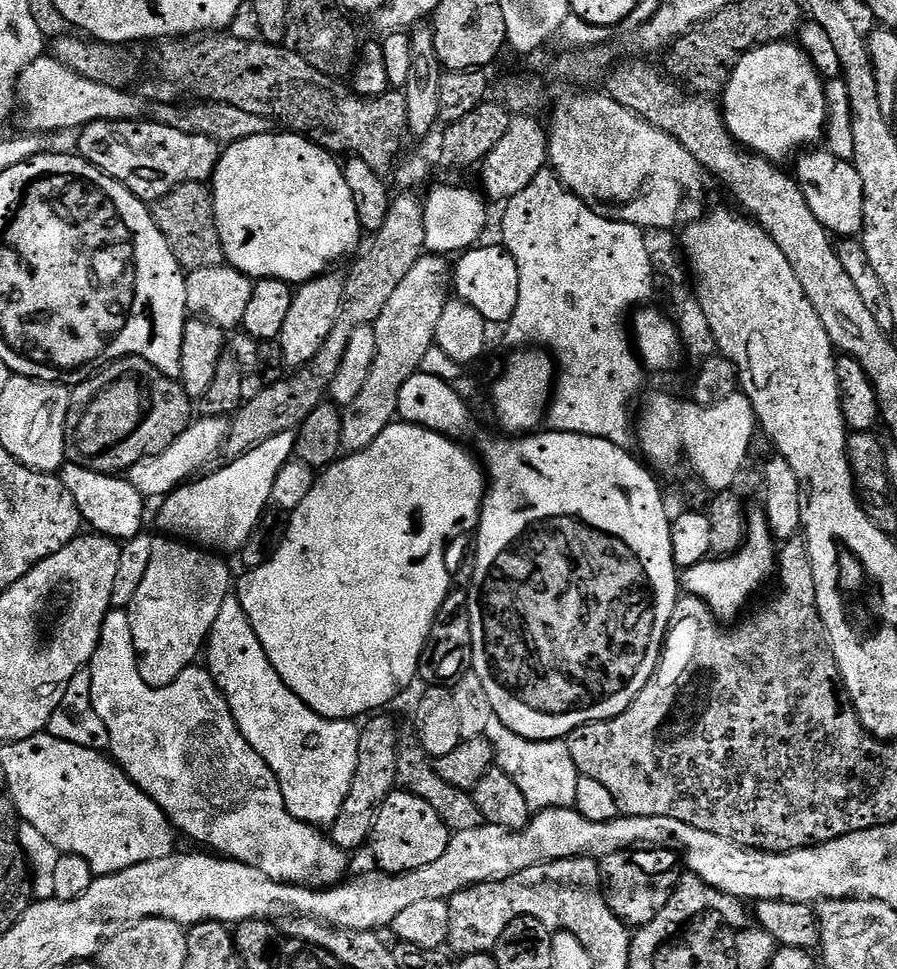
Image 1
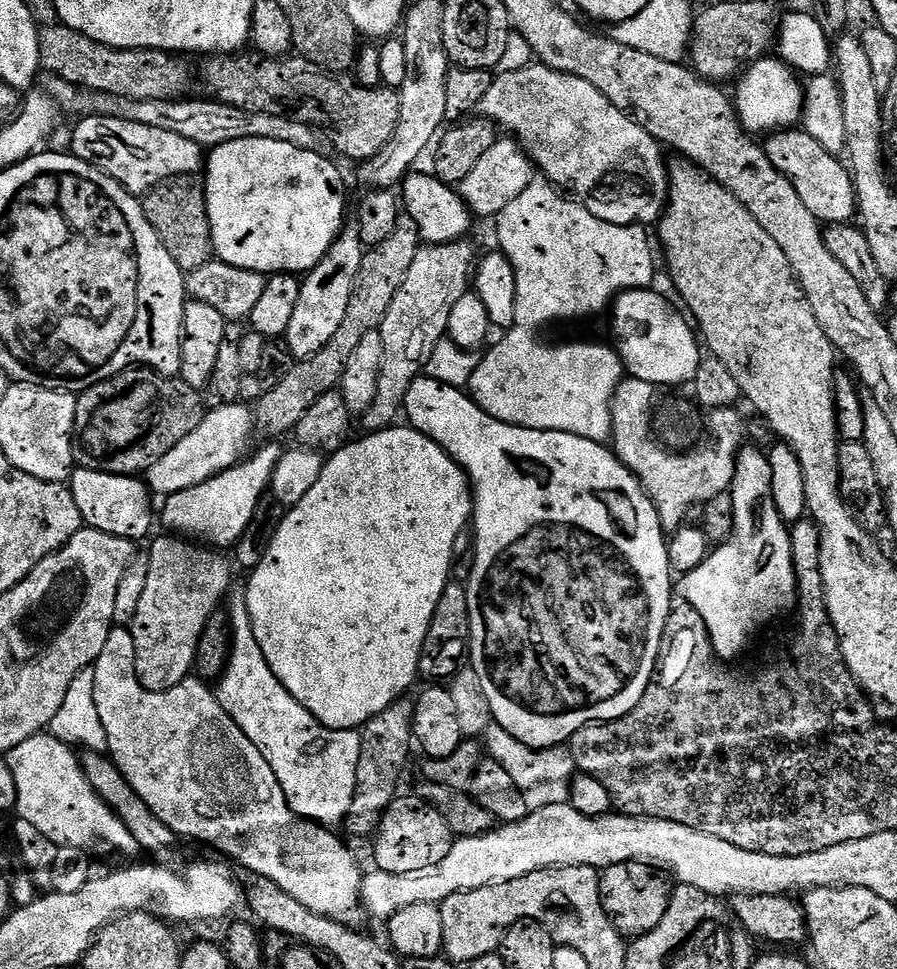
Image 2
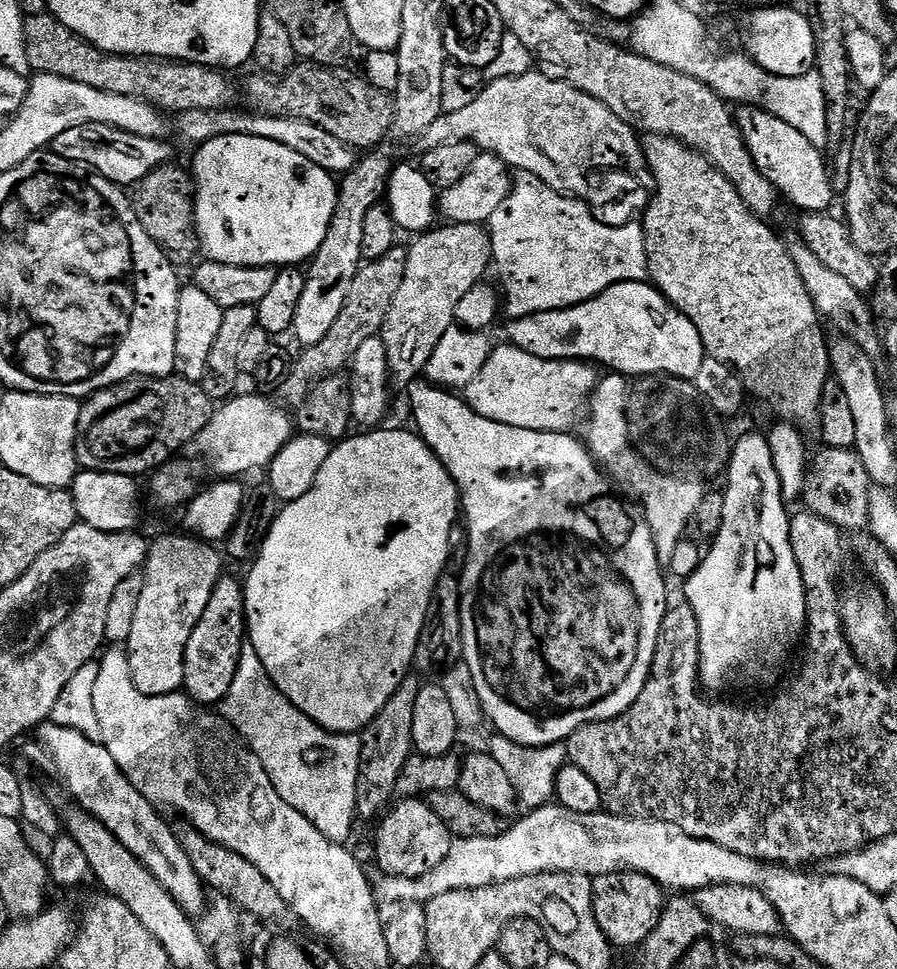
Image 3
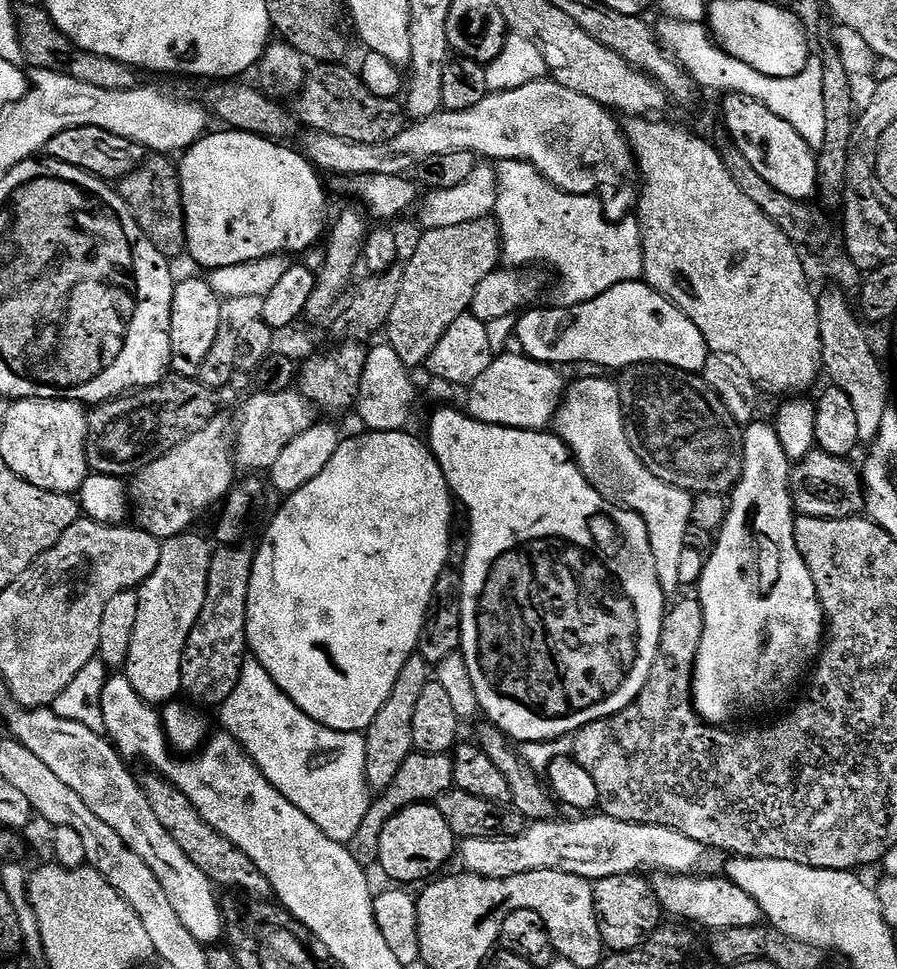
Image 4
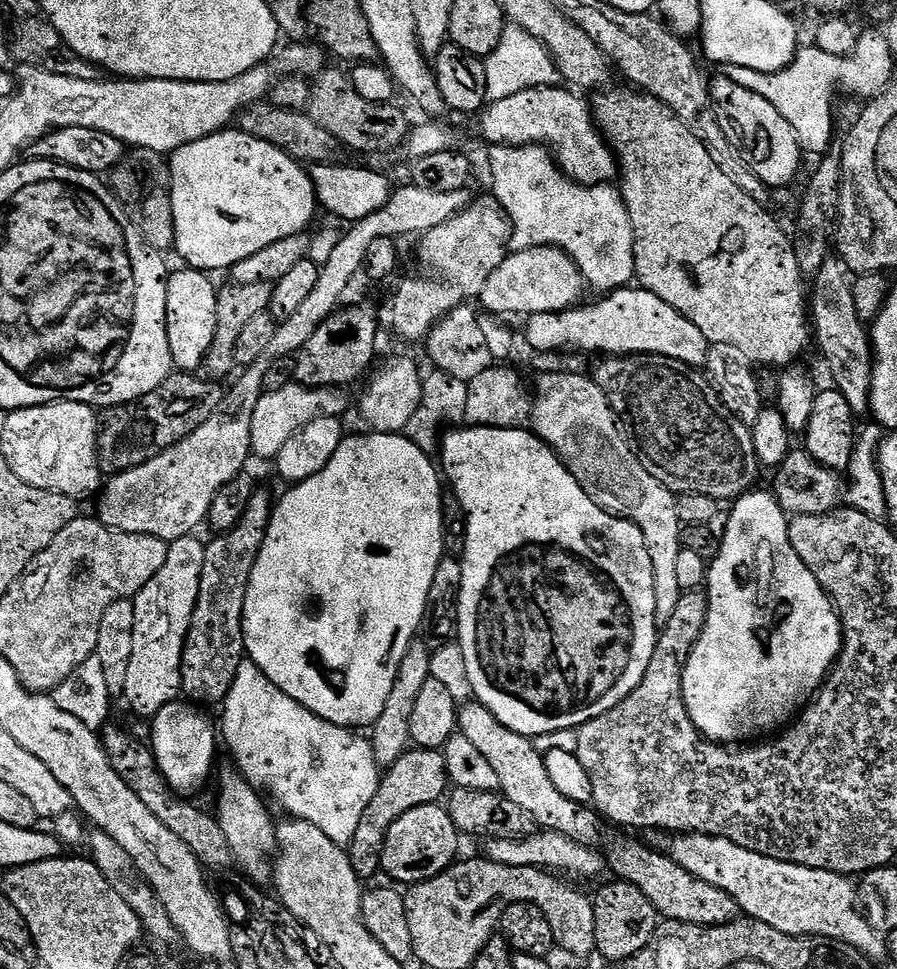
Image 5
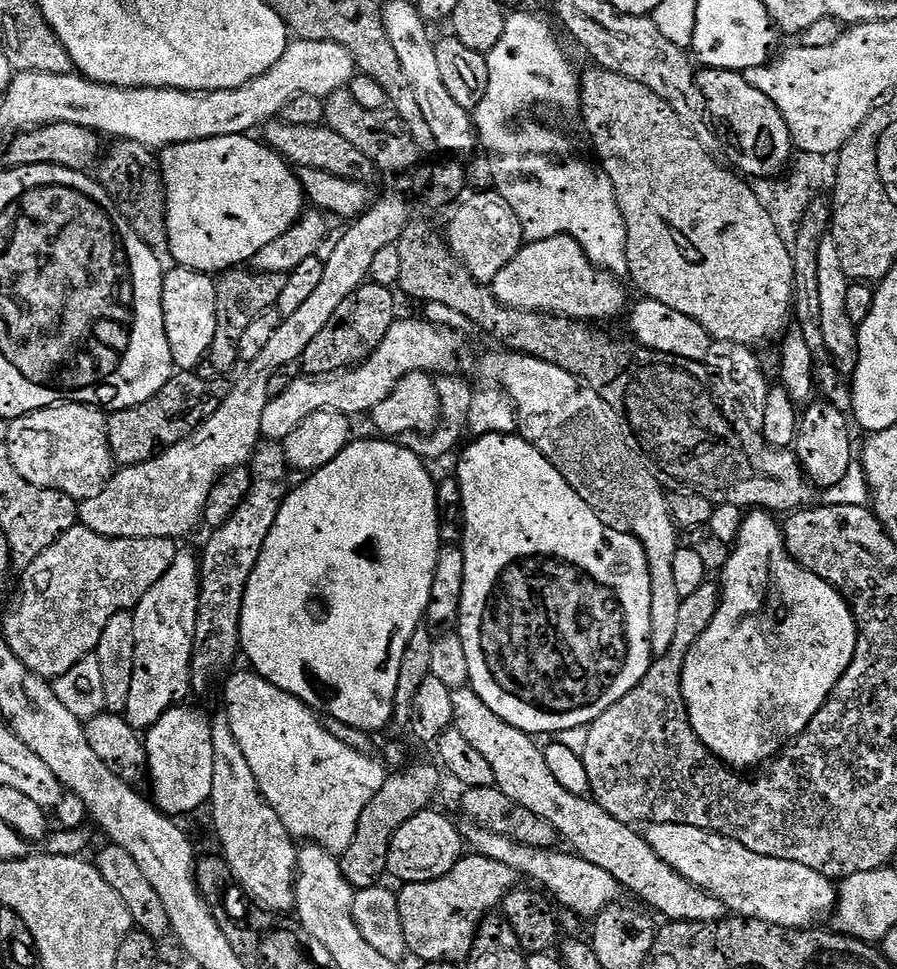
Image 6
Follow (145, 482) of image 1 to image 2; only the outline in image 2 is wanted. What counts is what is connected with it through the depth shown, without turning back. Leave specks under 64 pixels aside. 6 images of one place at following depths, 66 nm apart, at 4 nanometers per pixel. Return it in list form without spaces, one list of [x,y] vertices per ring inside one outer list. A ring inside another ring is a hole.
[[[237,402],[213,407],[205,415],[204,421],[198,426],[198,430],[193,430],[191,434],[186,434],[186,438],[182,438],[182,442],[178,442],[178,446],[174,446],[174,450],[170,450],[170,454],[166,454],[163,458],[158,458],[158,462],[154,462],[154,466],[148,468],[146,473],[147,487],[157,497],[160,495],[160,498],[173,496],[182,490],[190,490],[194,486],[206,482],[211,476],[216,476],[245,459],[250,452],[248,443],[251,442],[252,436],[254,437],[254,412],[247,403]]]

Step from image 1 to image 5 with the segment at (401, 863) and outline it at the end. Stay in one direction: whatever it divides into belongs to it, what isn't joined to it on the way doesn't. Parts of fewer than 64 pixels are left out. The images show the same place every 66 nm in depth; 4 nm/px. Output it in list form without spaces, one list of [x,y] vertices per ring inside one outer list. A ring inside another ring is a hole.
[[[439,803],[418,806],[402,814],[398,822],[390,826],[382,850],[380,867],[383,875],[388,875],[397,885],[421,884],[457,863],[456,851],[460,848],[461,833],[457,832],[447,807]]]

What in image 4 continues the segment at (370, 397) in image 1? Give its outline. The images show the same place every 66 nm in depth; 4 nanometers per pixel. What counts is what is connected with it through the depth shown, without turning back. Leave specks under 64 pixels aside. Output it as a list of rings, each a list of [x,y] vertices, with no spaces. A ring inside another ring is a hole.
[[[495,219],[429,228],[423,234],[425,236],[417,242],[408,265],[402,268],[398,302],[394,302],[394,310],[390,310],[386,325],[387,343],[392,345],[400,361],[412,370],[429,359],[446,330],[469,311],[478,282],[498,268],[498,225]]]

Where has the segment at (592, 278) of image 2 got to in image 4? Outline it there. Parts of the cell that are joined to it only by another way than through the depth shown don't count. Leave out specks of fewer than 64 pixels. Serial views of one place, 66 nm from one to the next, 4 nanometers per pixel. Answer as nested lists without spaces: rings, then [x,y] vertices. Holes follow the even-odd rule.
[[[502,160],[495,165],[498,248],[509,269],[524,270],[527,264],[549,264],[564,281],[560,284],[561,305],[581,304],[616,284],[640,280],[644,274],[644,247],[640,241],[640,222],[636,218],[610,221],[604,216],[596,196],[575,196],[556,188],[540,171],[526,162]],[[523,354],[497,355],[488,370],[474,381],[466,392],[467,415],[483,424],[521,428],[531,432],[545,431],[555,421],[566,391],[566,381],[556,366],[541,366]]]

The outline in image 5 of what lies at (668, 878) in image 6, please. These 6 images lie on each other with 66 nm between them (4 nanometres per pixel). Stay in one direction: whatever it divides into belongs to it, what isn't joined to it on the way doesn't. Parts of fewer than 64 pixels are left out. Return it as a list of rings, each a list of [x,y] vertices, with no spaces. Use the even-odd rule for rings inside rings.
[[[464,702],[459,705],[458,732],[490,761],[490,766],[498,774],[502,795],[514,802],[514,806],[522,806],[522,810],[535,818],[541,829],[566,834],[579,844],[599,845],[599,840],[604,836],[603,826],[605,827],[600,813],[587,804],[570,802],[566,794],[554,790],[554,782],[550,782],[550,774],[546,774],[543,755],[529,737],[502,726],[502,722],[498,722],[498,718],[490,714],[488,707],[479,702]],[[616,840],[606,851],[606,864],[609,869],[616,871],[619,879],[628,884],[638,886],[646,898],[655,906],[657,913],[664,920],[690,922],[702,926],[729,924],[737,919],[738,907],[734,898],[726,894],[726,890],[718,890],[718,886],[710,886],[710,882],[702,882],[702,878],[694,878],[671,855],[655,852],[636,840]]]

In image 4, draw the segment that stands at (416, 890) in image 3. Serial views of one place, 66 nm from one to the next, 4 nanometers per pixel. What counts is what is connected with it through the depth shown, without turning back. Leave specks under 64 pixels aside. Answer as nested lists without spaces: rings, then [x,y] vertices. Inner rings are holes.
[[[588,814],[583,818],[576,818],[580,820],[560,820],[561,818],[553,818],[551,820],[538,820],[529,823],[525,827],[524,831],[517,832],[515,834],[500,834],[491,840],[486,838],[474,838],[473,840],[463,841],[458,848],[458,860],[460,856],[460,864],[465,873],[473,876],[485,876],[486,878],[510,878],[511,876],[517,876],[518,874],[526,874],[530,870],[558,870],[559,872],[565,872],[566,874],[574,874],[581,876],[589,882],[595,882],[602,878],[610,878],[611,876],[617,876],[618,874],[636,874],[641,870],[640,868],[653,868],[653,873],[656,874],[692,874],[697,871],[696,867],[704,860],[706,855],[706,849],[704,845],[694,842],[690,838],[686,838],[686,834],[682,834],[678,830],[673,828],[667,828],[666,826],[654,826],[653,824],[631,824],[630,822],[622,822],[621,820],[615,820],[609,816],[603,814]]]

